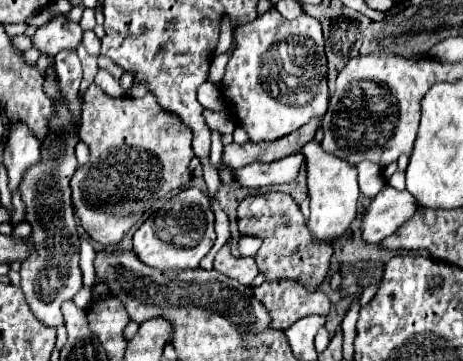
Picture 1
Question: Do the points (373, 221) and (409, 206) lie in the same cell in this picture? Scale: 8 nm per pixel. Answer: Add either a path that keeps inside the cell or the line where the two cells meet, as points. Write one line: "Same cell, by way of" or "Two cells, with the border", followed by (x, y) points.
Same cell, by way of (391, 212)

